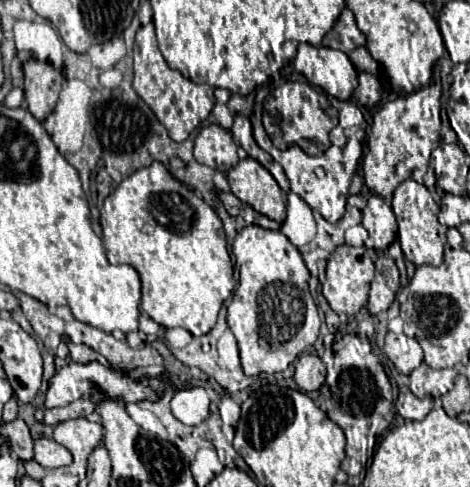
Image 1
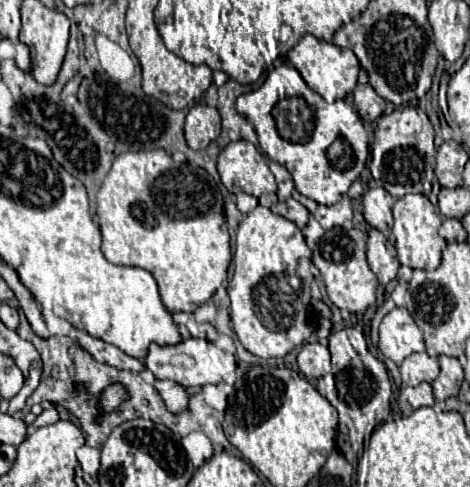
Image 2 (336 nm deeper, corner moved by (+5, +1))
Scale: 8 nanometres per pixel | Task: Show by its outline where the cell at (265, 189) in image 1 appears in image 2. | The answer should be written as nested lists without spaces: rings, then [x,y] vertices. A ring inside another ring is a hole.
[[[250,141],[228,143],[218,155],[218,173],[230,193],[248,193],[254,197],[276,193],[276,181],[266,159]]]

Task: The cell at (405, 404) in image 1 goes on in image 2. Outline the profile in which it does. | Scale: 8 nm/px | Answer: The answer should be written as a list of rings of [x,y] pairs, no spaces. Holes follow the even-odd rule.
[[[420,383],[416,387],[404,387],[398,395],[398,405],[404,415],[410,415],[418,407],[432,407],[434,395],[430,383]]]

